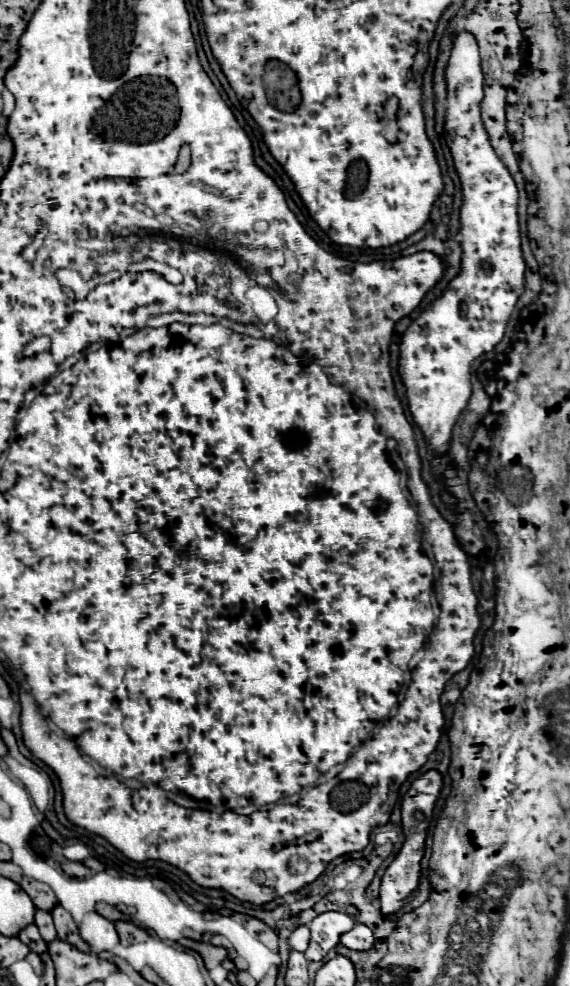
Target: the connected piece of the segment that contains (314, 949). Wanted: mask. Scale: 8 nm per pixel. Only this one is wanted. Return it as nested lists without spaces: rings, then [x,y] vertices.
[[[342,912],[318,914],[310,922],[312,940],[310,940],[308,950],[304,952],[306,960],[320,962],[332,948],[336,948],[340,934],[348,932],[352,926],[354,926],[354,920],[350,920],[348,914],[342,914]]]

